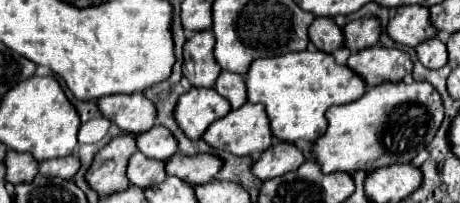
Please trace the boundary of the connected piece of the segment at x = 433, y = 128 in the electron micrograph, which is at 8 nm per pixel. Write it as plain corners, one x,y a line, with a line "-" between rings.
385,82
369,88
355,102
329,108
325,118
329,126
311,148
311,156
321,166
321,172
353,174
363,170
369,174
383,166
405,164
419,150
423,150
443,122
443,104
437,90
429,82

